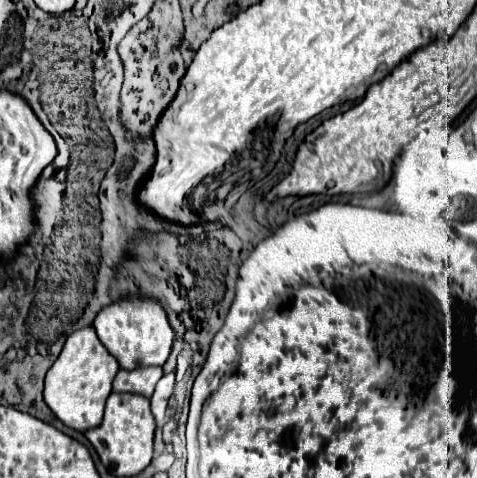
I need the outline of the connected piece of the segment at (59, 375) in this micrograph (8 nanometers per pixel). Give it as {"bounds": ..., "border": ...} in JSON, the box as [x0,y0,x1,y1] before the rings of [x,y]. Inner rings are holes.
{"bounds":[43,326,119,432],"border":[[[83,326],[81,330],[75,330],[67,338],[59,358],[49,368],[45,378],[43,398],[47,406],[53,410],[53,414],[65,426],[75,428],[79,432],[87,432],[89,428],[95,428],[103,420],[105,402],[111,394],[111,384],[117,372],[119,372],[119,362],[101,344],[95,328]]]}

